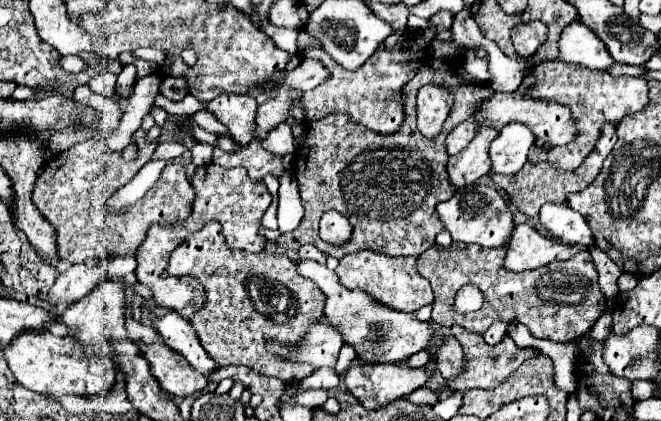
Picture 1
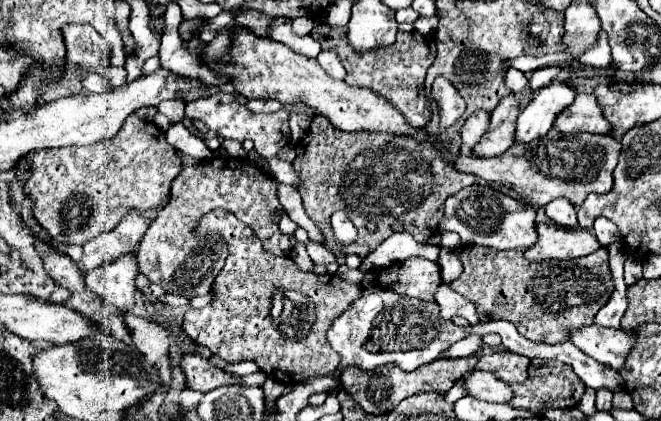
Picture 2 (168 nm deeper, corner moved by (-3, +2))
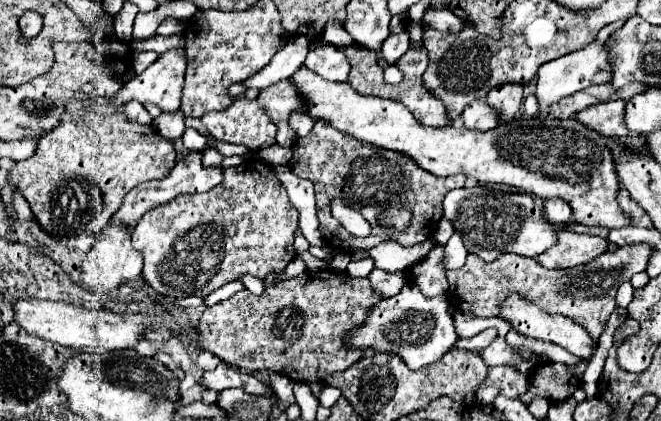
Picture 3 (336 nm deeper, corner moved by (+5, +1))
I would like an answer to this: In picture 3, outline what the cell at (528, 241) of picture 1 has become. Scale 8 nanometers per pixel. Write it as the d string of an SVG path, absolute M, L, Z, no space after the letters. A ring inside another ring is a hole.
M560 229L558 243L538 255L536 261L546 269L566 269L596 259L600 253L606 251L606 247L608 241L602 237L580 235L568 229Z

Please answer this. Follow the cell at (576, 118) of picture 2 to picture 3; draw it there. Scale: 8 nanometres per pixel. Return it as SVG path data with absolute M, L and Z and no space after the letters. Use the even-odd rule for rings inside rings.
M626 101L590 105L588 109L576 113L576 121L606 137L626 137L628 129L624 125L624 105Z

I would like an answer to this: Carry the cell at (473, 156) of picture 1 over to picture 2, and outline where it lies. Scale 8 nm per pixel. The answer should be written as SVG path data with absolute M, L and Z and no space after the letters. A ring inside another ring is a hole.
M514 94L504 96L492 110L490 128L484 138L472 148L476 156L500 156L512 146L512 136L516 130L516 116L520 114L520 102Z

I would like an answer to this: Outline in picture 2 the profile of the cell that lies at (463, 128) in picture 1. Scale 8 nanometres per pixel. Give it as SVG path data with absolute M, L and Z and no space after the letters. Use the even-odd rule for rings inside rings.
M476 110L462 126L462 148L470 150L474 148L474 144L480 142L480 138L484 136L484 132L488 130L488 120L490 114L484 110Z

